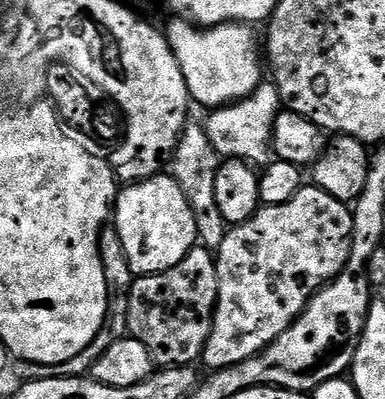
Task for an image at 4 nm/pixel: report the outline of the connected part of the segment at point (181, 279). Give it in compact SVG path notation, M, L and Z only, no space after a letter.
M203 246L194 247L178 266L149 276L136 276L128 297L128 336L146 346L153 365L160 368L195 365L204 355L216 313L218 270L215 255Z

